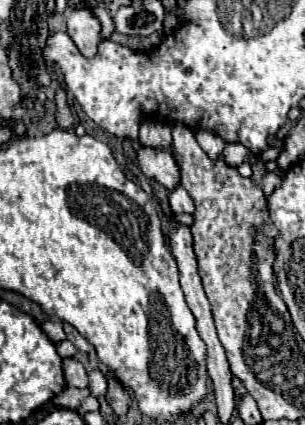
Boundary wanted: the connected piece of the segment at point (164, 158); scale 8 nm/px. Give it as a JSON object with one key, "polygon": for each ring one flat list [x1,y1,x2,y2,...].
{"polygon":[[140,148,138,150,138,166,144,172,144,176,154,178,168,190,174,190,180,184,180,166,170,150]]}

